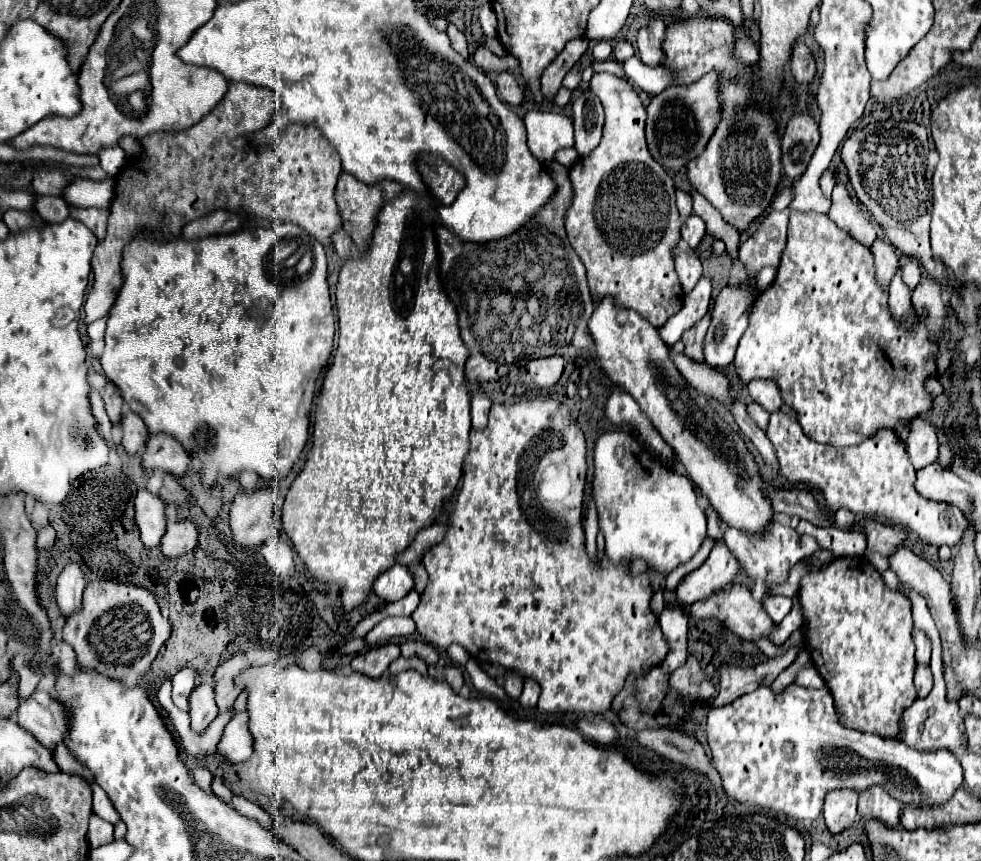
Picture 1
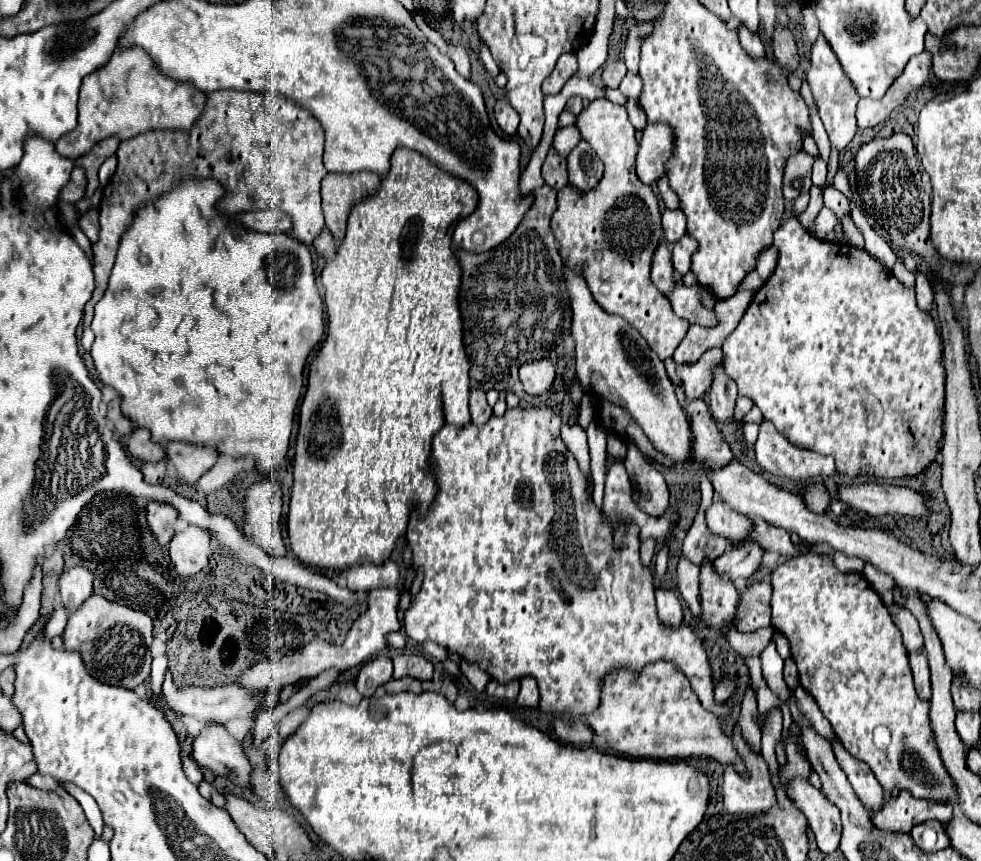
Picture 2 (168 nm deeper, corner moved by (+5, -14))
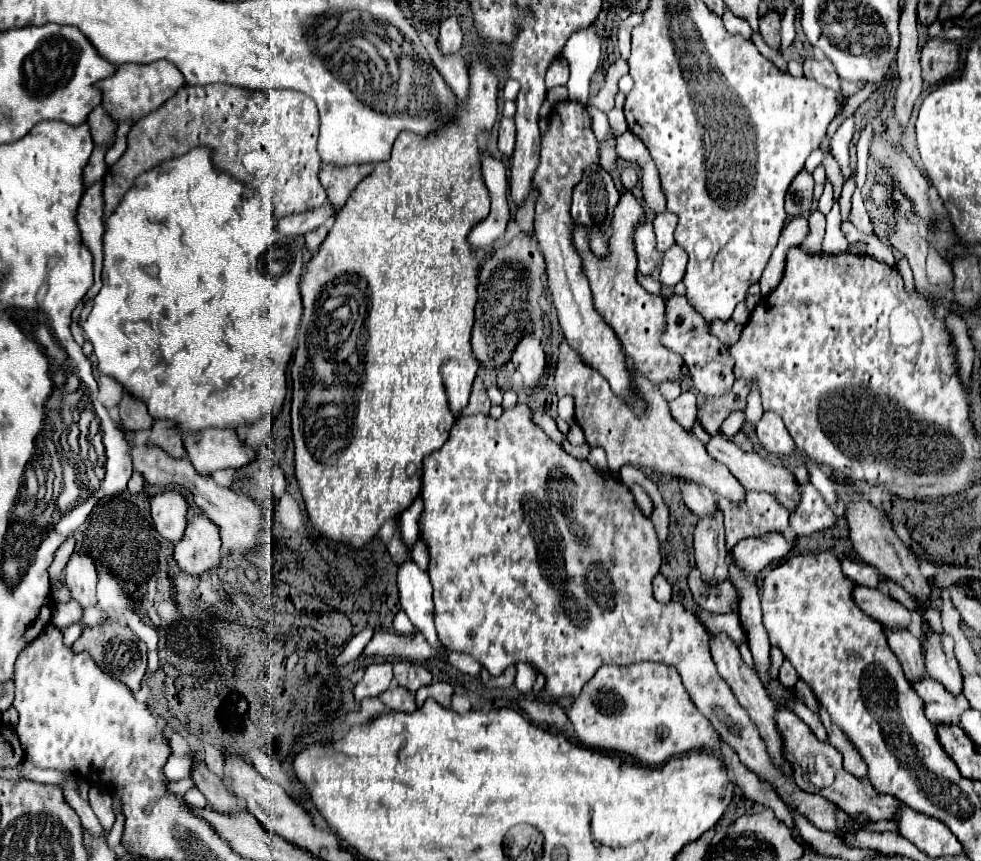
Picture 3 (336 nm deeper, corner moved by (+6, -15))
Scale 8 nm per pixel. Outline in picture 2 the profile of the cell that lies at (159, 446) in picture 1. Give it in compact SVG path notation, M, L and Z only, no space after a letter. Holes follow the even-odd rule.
M169 442L167 458L175 464L183 484L195 484L219 458L217 450L207 446L193 446L189 442Z

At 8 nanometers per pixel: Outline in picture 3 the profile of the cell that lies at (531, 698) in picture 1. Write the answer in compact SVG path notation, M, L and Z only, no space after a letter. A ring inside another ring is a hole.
M518 663L516 665L516 689L520 695L538 695L544 689L544 675L538 673L534 667L528 663Z

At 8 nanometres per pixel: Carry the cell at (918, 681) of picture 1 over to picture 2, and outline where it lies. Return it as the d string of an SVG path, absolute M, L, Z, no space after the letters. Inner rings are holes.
M919 650L917 654L909 654L909 668L911 668L913 680L915 680L917 694L919 694L923 700L929 700L929 698L931 698L929 664L927 664L927 658L925 658L925 652L923 652L923 650Z

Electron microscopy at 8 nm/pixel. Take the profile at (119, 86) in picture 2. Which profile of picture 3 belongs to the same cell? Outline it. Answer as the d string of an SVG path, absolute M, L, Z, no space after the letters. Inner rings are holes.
M156 61L156 63L148 63L148 65L136 65L136 63L126 63L126 65L118 65L114 75L110 75L104 81L98 81L94 87L100 89L102 93L102 107L104 111L116 121L140 121L142 117L146 117L148 113L156 111L160 105L164 105L170 97L176 95L176 91L184 85L184 75L172 67L172 63L168 61Z

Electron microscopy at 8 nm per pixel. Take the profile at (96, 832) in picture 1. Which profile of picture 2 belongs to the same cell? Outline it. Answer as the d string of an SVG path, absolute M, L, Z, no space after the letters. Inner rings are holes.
M59 782L59 786L65 788L81 804L91 828L95 830L95 836L101 836L101 832L103 832L103 818L101 818L101 810L99 810L95 798L91 794L85 794L85 790L81 790L79 786L73 786L73 782Z

